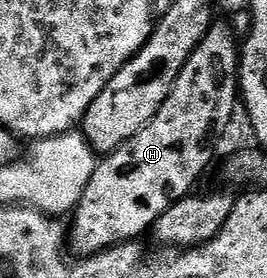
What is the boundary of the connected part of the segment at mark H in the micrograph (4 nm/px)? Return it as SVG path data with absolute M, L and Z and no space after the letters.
M217 22L209 33L195 46L191 58L183 66L179 78L175 78L175 86L171 86L171 94L167 94L167 102L155 114L155 118L135 138L131 138L114 152L108 153L98 163L95 174L91 174L91 182L87 182L87 190L83 190L83 198L77 203L72 213L73 228L68 229L67 244L72 255L77 258L93 256L113 248L116 244L128 244L136 241L150 231L153 223L167 211L172 204L190 195L197 184L197 179L209 168L213 160L213 147L217 139L229 128L233 120L233 111L239 108L239 40L233 36L233 29L228 23Z

